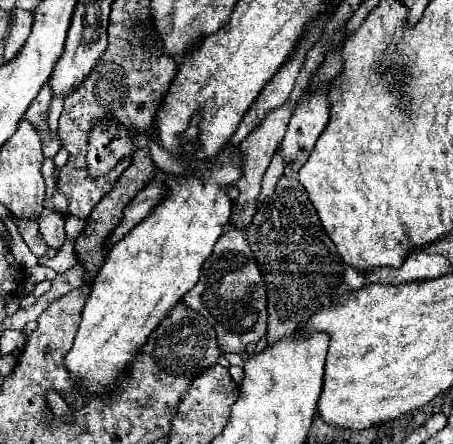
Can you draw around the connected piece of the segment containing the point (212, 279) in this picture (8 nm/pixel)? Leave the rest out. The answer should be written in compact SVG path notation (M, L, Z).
M246 226L230 228L218 238L214 252L202 266L198 284L182 300L190 302L190 308L206 316L208 322L216 328L222 354L226 352L242 354L246 352L248 344L258 344L262 338L266 338L268 328L266 284L258 268L256 256L248 244Z

